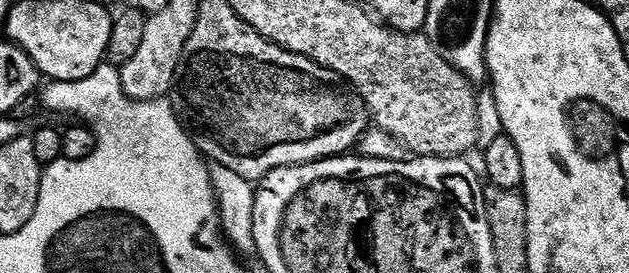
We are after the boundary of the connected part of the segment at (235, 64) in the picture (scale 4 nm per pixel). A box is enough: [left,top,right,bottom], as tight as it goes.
[177,17,373,184]

